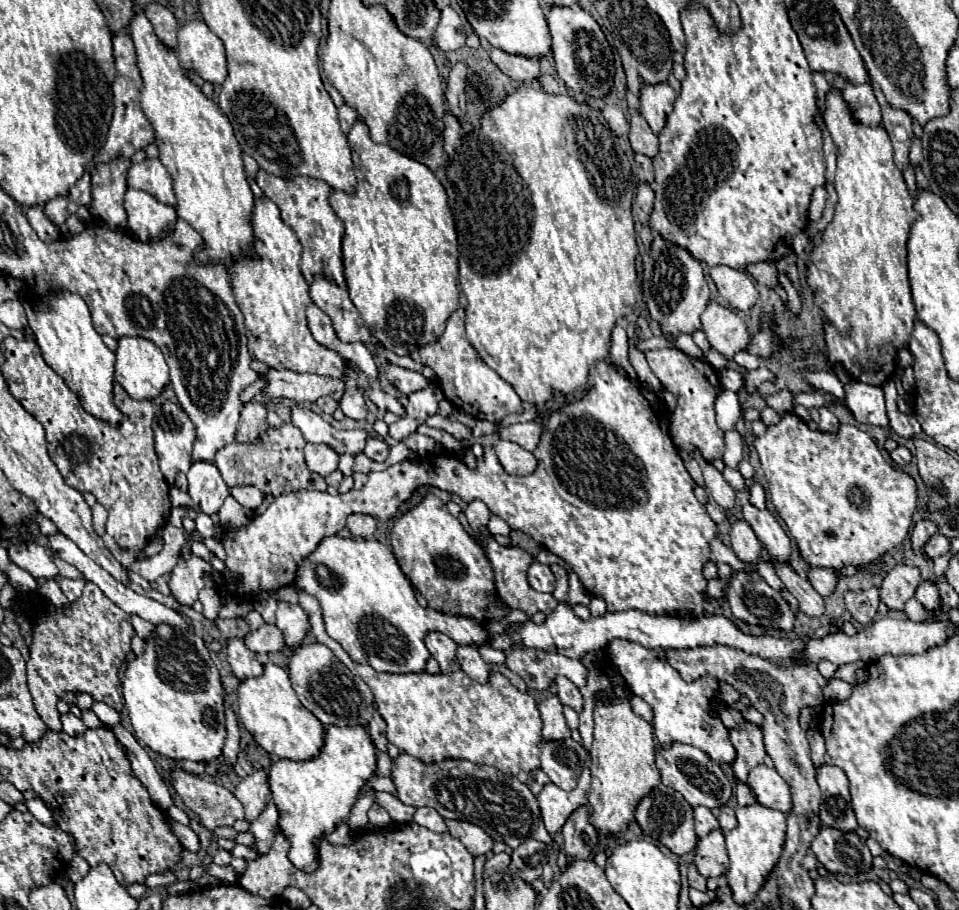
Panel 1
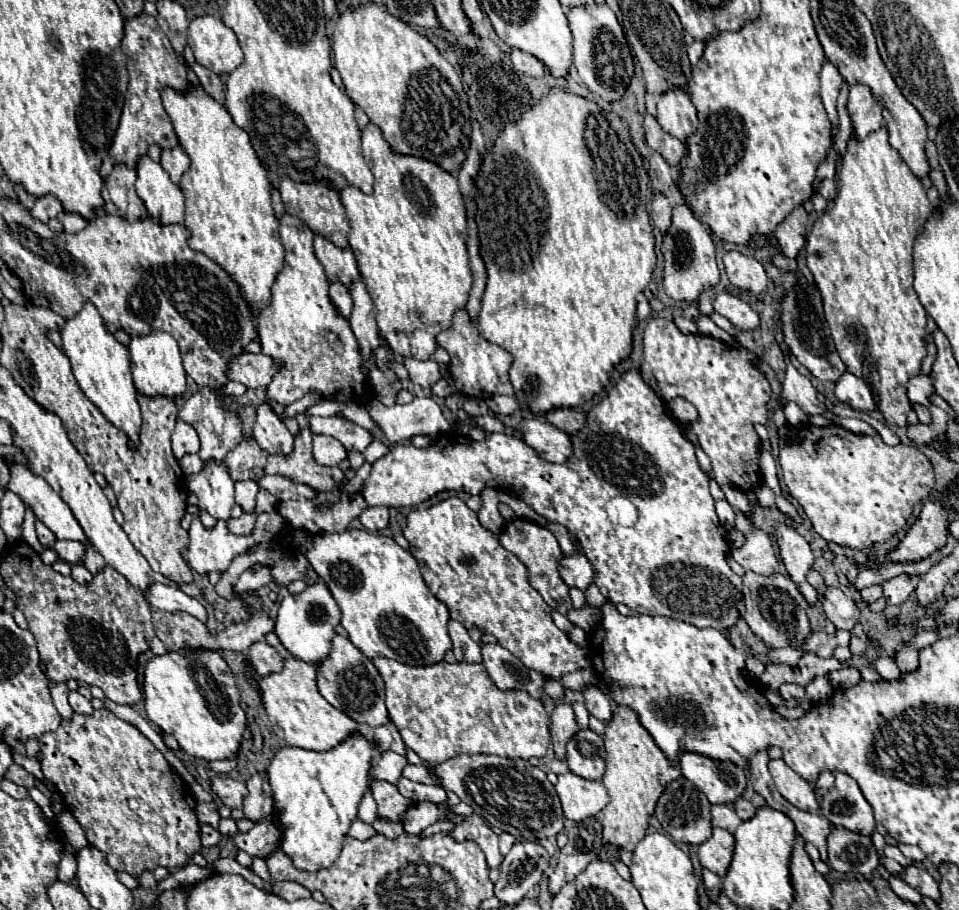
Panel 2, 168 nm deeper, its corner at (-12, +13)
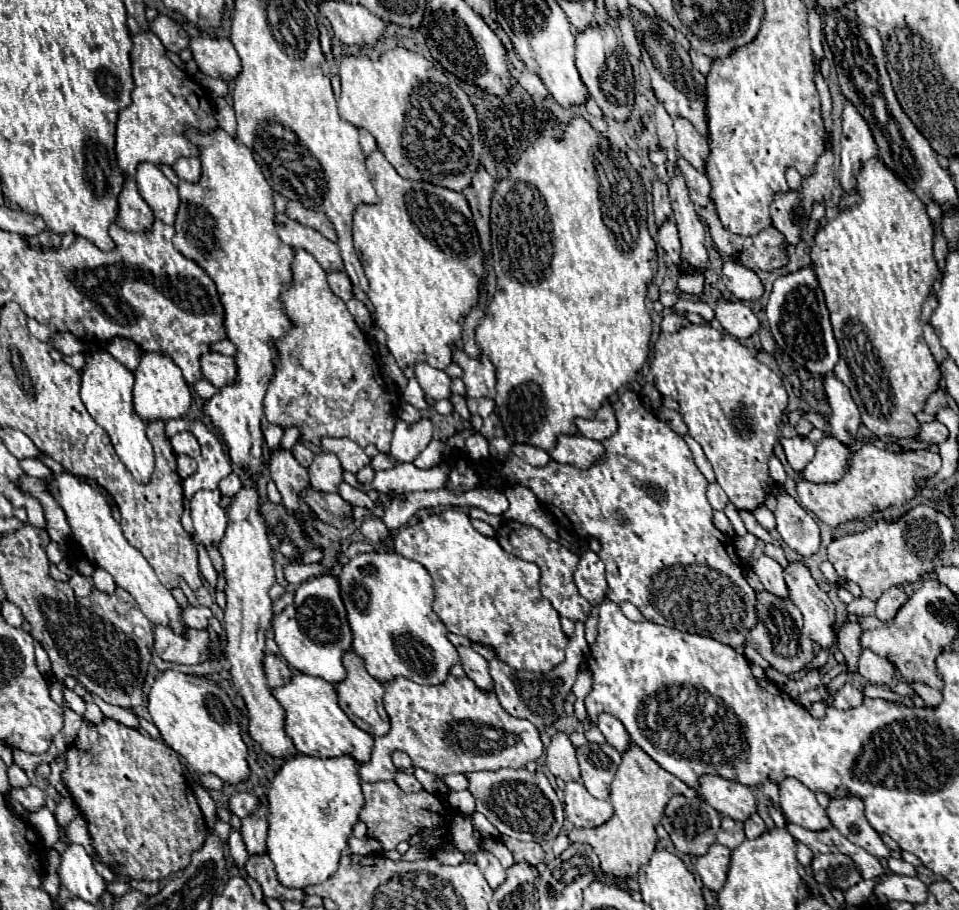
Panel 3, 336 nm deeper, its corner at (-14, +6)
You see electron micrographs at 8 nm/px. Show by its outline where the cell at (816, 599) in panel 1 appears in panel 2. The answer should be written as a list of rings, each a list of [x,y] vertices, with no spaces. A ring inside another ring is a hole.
[[[826,587],[822,609],[826,617],[836,625],[836,629],[846,629],[846,631],[854,629],[860,615],[856,603],[850,597],[846,597],[838,587]]]

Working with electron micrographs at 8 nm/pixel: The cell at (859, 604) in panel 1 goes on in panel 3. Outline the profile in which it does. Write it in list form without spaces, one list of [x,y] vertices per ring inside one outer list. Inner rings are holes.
[[[856,598],[846,606],[848,616],[872,616],[874,614],[874,602],[870,602],[868,598]]]

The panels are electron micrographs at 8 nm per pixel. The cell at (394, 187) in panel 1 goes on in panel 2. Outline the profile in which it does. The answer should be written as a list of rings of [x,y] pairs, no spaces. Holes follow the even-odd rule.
[[[368,123],[362,131],[362,151],[374,175],[374,193],[366,195],[358,187],[340,189],[340,199],[352,227],[348,243],[364,283],[368,283],[368,291],[372,291],[376,323],[382,337],[388,341],[388,347],[396,355],[426,361],[436,349],[436,335],[452,325],[454,311],[466,305],[472,287],[472,271],[468,267],[466,251],[468,231],[464,199],[456,177],[428,159],[392,151],[390,143],[374,123]]]

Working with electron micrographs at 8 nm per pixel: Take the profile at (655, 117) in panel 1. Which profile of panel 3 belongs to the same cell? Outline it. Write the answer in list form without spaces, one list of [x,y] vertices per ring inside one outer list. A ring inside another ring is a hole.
[[[676,118],[674,120],[674,130],[678,134],[678,152],[684,160],[688,160],[696,170],[704,170],[706,166],[706,156],[710,154],[708,140],[696,132],[696,128],[684,120]]]

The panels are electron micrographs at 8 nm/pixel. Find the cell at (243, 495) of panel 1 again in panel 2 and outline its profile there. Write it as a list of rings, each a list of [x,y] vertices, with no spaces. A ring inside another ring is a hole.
[[[264,475],[258,485],[266,491],[270,491],[272,495],[276,495],[280,501],[286,501],[286,499],[310,499],[316,495],[316,491],[308,485],[300,485],[300,483],[294,483],[282,475]]]

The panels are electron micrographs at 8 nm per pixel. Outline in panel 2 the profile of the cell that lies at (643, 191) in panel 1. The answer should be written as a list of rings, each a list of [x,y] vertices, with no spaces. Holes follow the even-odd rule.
[[[654,193],[652,197],[652,209],[650,209],[650,217],[652,217],[652,223],[662,231],[666,233],[666,229],[670,227],[670,205],[668,205],[668,199],[662,195],[662,193]]]

